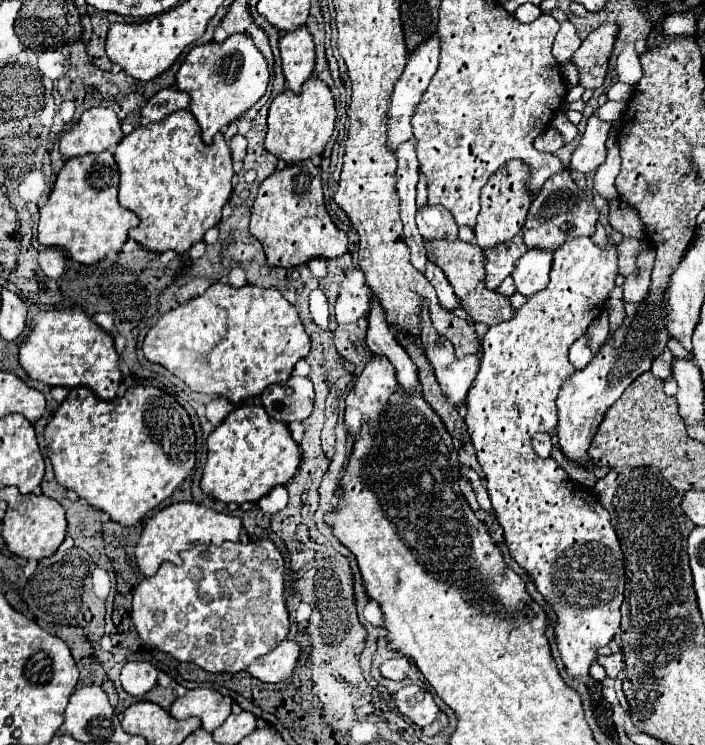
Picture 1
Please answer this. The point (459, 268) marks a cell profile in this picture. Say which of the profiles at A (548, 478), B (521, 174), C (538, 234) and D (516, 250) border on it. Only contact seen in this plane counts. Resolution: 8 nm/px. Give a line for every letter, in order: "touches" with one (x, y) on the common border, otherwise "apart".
A: touches (504, 320)
B: touches (479, 245)
C: apart
D: touches (485, 273)

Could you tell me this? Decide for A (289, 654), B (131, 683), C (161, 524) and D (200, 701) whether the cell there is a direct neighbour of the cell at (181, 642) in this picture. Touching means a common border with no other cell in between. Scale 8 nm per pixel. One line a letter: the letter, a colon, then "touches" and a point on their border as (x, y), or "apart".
A: touches (266, 653)
B: apart
C: touches (187, 549)
D: apart

